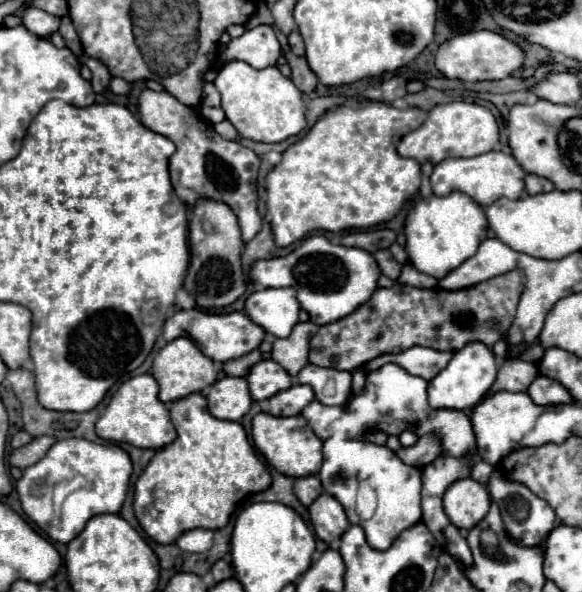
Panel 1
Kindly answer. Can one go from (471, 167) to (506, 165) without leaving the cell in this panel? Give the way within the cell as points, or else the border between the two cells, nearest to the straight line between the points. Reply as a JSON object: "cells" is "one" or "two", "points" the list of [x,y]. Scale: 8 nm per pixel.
{"cells":"one","points":[[488,163]]}

